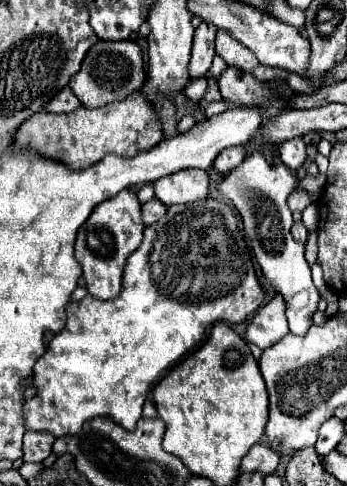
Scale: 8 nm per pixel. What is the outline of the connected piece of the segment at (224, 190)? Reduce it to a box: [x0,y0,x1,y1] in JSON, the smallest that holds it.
[218,153,320,335]

